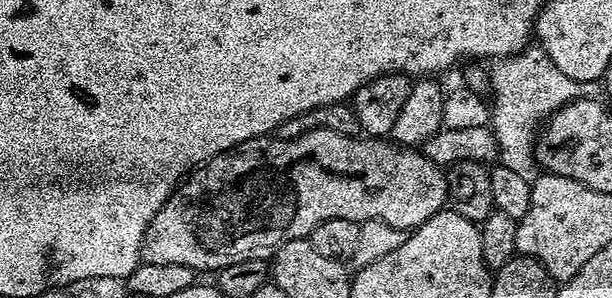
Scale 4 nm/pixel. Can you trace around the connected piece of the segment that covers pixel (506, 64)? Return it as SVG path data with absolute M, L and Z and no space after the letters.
M528 46L517 55L496 59L489 68L491 102L489 126L497 138L500 165L528 182L537 174L534 141L539 125L561 106L582 99L585 86L557 69L557 64L538 46Z

